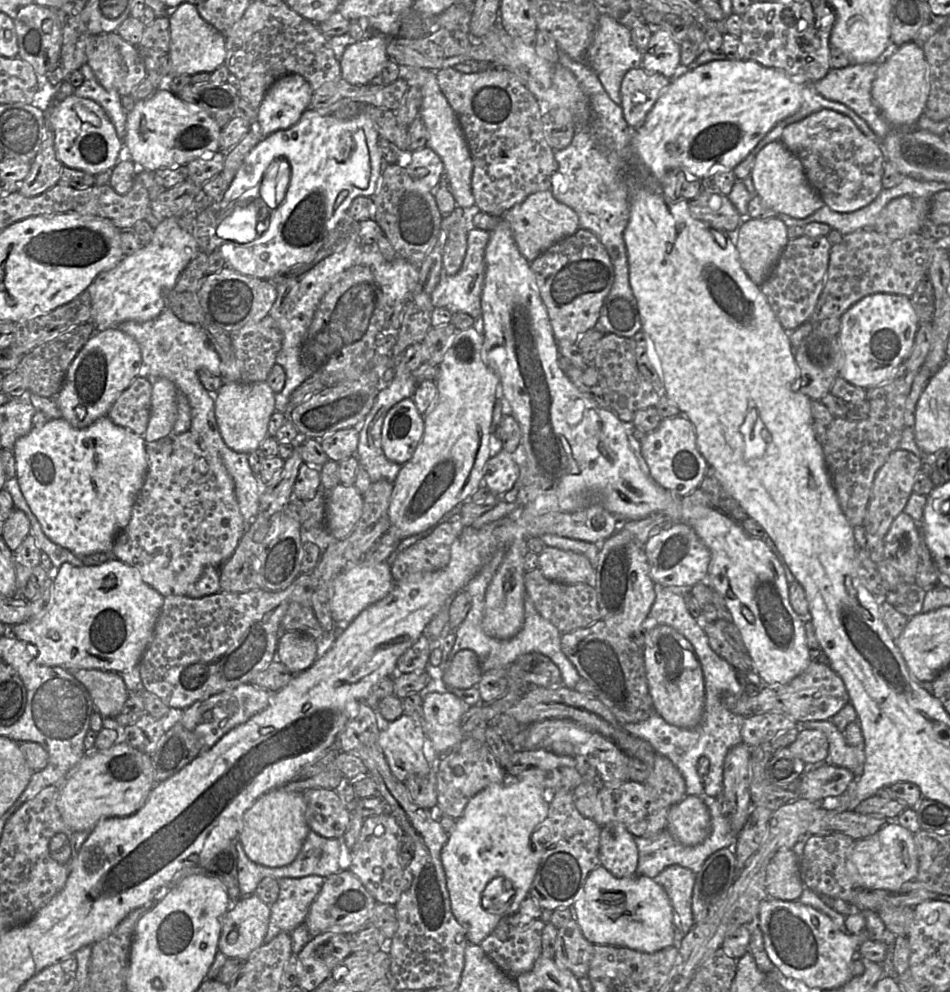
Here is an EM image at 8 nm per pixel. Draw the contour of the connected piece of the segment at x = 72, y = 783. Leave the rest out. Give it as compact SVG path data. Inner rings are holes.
M114 743L105 750L87 751L82 759L70 770L65 779L58 785L60 796L58 809L72 832L91 831L105 817L129 816L145 803L154 787L151 756L127 743Z

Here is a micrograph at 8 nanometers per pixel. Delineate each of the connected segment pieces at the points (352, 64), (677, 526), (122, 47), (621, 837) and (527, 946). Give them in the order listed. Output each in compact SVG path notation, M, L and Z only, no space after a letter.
M364 33L364 39L346 47L340 60L341 78L352 85L376 82L389 60L385 36Z
M674 523L652 536L645 544L644 551L654 584L661 584L665 587L692 588L697 583L706 581L711 560L710 551L686 523Z
M116 31L92 36L91 53L88 56L87 64L106 90L120 96L130 95L132 90L148 75L137 46L123 40Z
M610 822L601 827L600 864L617 878L631 877L637 873L638 849L634 836L620 822Z
M536 919L523 926L509 924L508 939L500 940L495 934L490 934L481 942L481 947L487 956L507 975L517 976L532 970L536 960L542 954L542 933L546 923Z

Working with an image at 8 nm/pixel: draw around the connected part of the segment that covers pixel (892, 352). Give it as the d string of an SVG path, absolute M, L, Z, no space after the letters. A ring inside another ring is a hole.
M899 294L867 295L846 310L840 319L839 375L849 383L866 390L882 385L895 375L900 365L910 355L919 328L919 320L910 297Z

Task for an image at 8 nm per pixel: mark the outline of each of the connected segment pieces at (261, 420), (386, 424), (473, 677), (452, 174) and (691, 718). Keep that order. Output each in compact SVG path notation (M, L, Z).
M266 381L243 383L223 382L215 393L215 417L220 435L232 450L248 454L259 448L268 436L268 423L275 410L275 393Z
M412 398L395 404L386 414L381 431L381 446L386 458L404 465L412 457L424 433L424 416L421 415Z
M469 649L458 651L443 673L443 682L450 687L468 689L477 687L482 676L478 656Z
M404 67L400 69L400 77L407 81L409 87L419 87L422 92L419 116L428 131L427 146L434 150L443 162L444 173L448 176L450 192L454 196L456 206L462 209L474 206L475 199L471 188L473 171L471 154L457 116L439 87L436 72L423 68Z
M654 625L643 647L645 670L655 713L680 728L697 726L705 708L705 686L700 661L691 643L667 625Z

